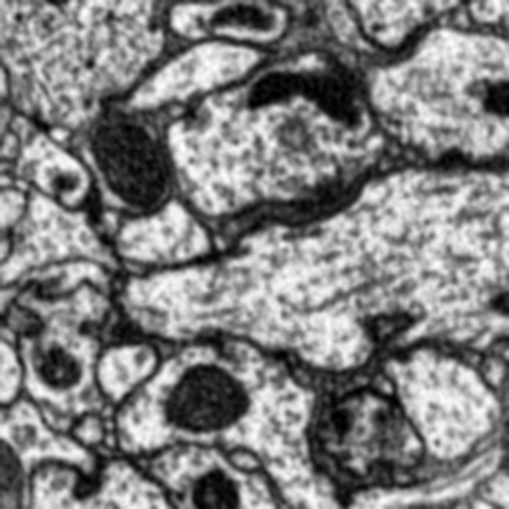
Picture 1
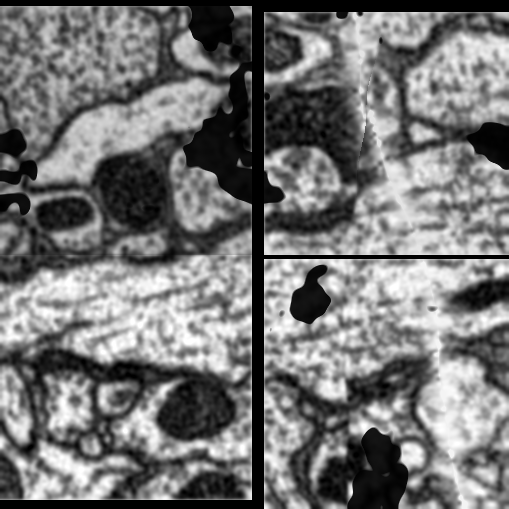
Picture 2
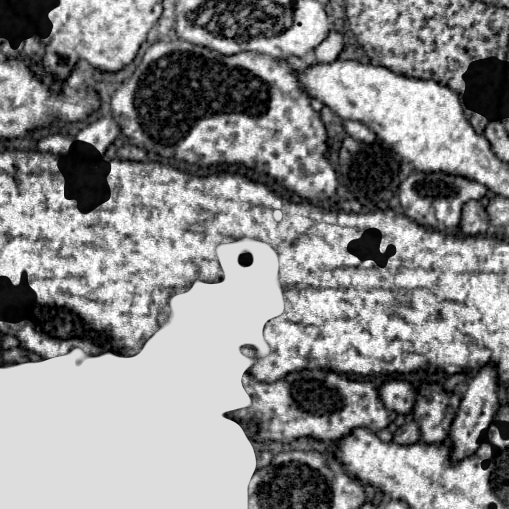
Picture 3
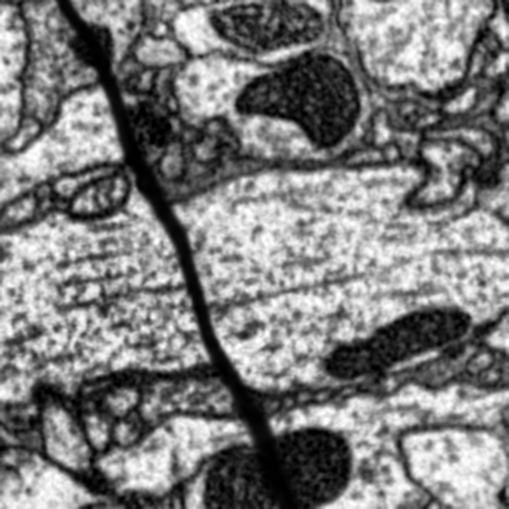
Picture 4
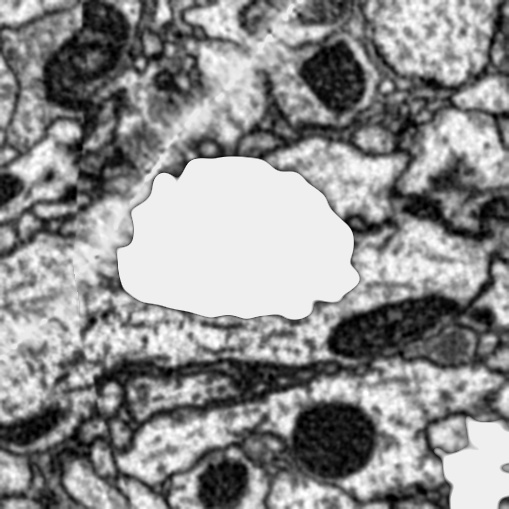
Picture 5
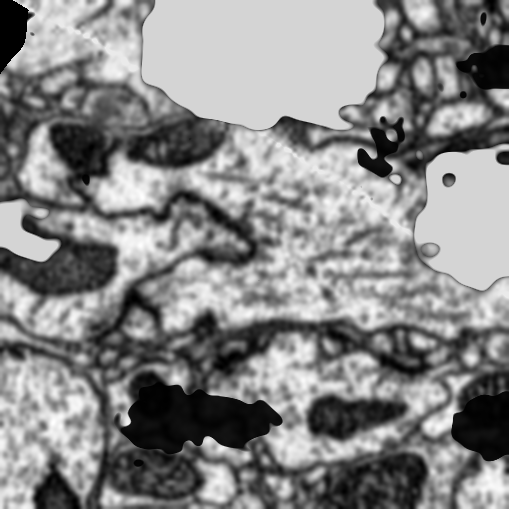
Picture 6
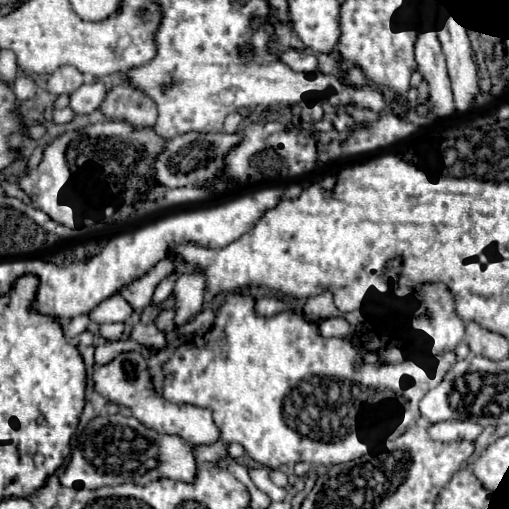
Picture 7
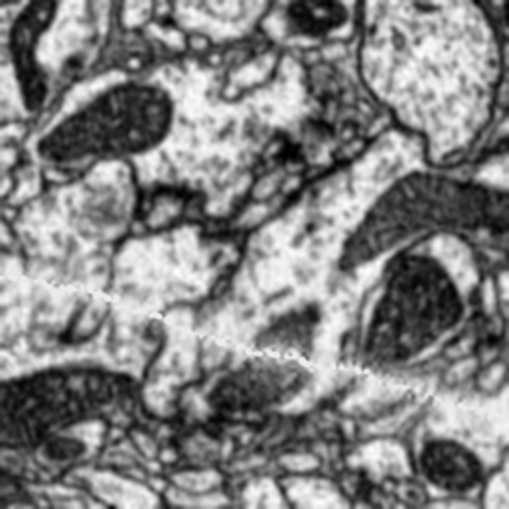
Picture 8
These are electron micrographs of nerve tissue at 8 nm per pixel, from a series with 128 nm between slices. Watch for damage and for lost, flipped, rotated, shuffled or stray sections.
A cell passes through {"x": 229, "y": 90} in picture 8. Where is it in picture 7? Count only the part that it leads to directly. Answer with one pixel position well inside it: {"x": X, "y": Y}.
{"x": 125, "y": 381}

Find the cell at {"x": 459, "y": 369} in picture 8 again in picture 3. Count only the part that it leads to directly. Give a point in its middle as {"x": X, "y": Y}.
{"x": 16, "y": 355}

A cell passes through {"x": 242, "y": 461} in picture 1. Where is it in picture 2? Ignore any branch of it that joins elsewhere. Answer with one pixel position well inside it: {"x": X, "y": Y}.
{"x": 246, "y": 473}

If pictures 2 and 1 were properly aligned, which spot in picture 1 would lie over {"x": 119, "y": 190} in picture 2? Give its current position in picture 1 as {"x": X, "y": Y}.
{"x": 122, "y": 163}

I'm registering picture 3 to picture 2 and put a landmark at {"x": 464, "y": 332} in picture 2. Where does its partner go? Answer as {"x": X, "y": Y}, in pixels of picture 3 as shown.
{"x": 52, "y": 349}

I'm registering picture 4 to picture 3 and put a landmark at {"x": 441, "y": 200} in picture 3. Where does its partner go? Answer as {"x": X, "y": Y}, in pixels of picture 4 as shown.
{"x": 86, "y": 191}

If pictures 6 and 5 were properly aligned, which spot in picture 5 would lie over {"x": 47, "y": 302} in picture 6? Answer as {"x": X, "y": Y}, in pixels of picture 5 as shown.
{"x": 458, "y": 143}

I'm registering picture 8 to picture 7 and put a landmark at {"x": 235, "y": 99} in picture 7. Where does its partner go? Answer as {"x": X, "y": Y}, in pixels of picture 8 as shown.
{"x": 336, "y": 412}

